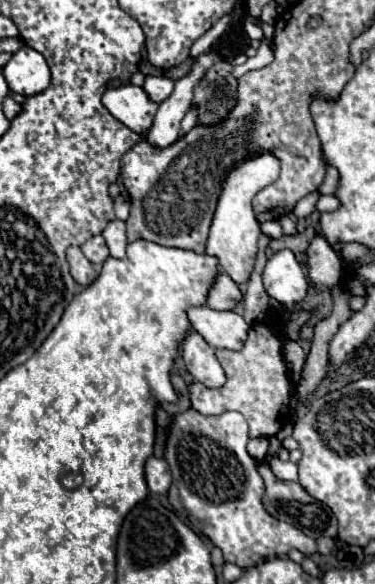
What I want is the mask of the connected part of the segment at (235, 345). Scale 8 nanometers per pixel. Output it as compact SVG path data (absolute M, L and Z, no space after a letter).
M193 306L187 310L191 328L199 332L211 348L241 350L247 338L249 324L233 310L213 310L207 306Z

